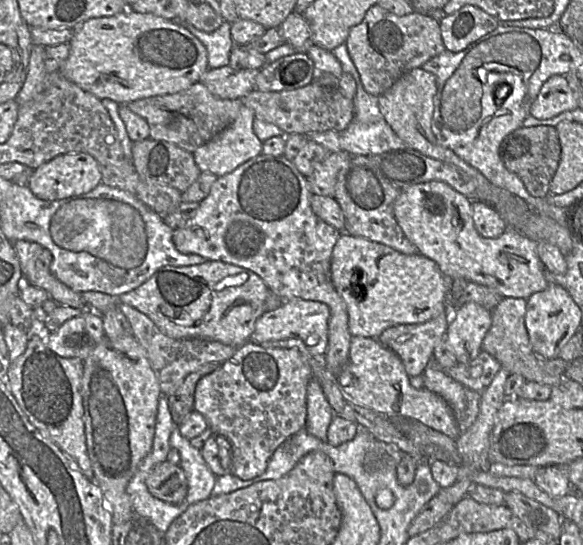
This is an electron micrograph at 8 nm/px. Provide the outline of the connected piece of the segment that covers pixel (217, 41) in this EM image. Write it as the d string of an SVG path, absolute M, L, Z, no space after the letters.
M176 17L172 19L197 37L206 47L209 68L219 68L229 65L229 58L235 43L231 37L231 24L224 22L213 32L204 32L188 22Z

